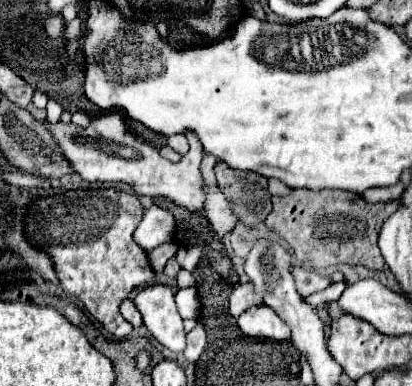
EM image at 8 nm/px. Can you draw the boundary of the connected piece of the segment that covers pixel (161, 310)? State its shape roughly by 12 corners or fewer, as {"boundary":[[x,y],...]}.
{"boundary":[[146,286],[134,304],[144,326],[172,352],[186,332],[170,286]]}

